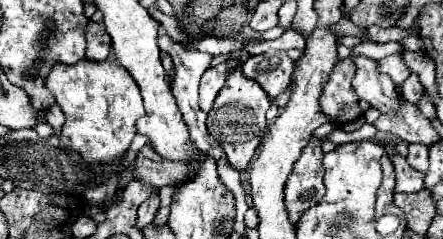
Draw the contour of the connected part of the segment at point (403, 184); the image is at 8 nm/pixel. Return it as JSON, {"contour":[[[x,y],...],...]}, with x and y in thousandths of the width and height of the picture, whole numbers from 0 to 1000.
{"contour":[[[887,640],[883,674],[896,724],[896,774],[892,774],[896,808],[941,808],[955,791],[955,724],[932,707],[910,649]]]}

